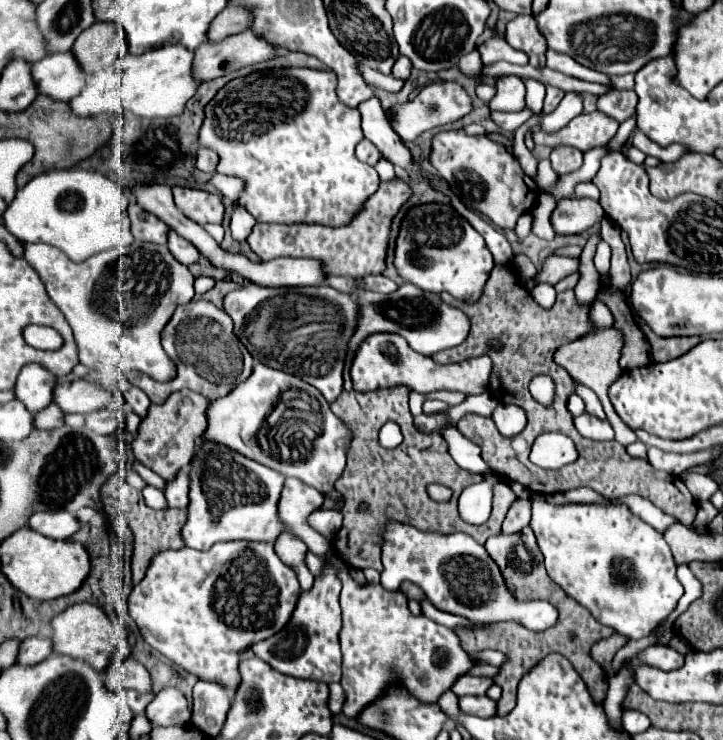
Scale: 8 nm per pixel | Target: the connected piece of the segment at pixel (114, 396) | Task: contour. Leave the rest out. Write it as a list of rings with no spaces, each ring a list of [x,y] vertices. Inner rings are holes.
[[[78,378],[74,382],[62,382],[56,386],[54,390],[54,402],[62,408],[64,414],[88,414],[94,410],[102,410],[108,404],[124,404],[124,398],[120,392],[110,392],[110,390],[102,390],[102,386],[86,380],[86,378]]]

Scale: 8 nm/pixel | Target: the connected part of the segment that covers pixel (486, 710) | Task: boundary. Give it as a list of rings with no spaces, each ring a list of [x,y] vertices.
[[[462,696],[460,708],[462,708],[462,712],[474,714],[480,718],[496,716],[496,702],[490,700],[488,696]]]

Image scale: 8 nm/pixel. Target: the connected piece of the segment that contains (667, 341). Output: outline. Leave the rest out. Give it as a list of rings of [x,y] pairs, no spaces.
[[[638,318],[638,322],[640,322],[642,330],[646,332],[648,342],[650,342],[650,346],[652,346],[652,358],[654,358],[654,362],[674,360],[674,358],[686,354],[690,348],[693,348],[702,340],[700,336],[660,338],[660,336],[656,336],[640,318]]]

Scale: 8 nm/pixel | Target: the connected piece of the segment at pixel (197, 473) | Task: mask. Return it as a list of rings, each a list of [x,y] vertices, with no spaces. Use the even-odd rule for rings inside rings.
[[[202,436],[196,442],[196,452],[190,468],[190,506],[188,522],[182,528],[184,542],[194,550],[208,550],[216,542],[258,540],[276,542],[286,530],[278,516],[278,498],[284,486],[284,476],[230,450],[216,442],[206,442]]]

